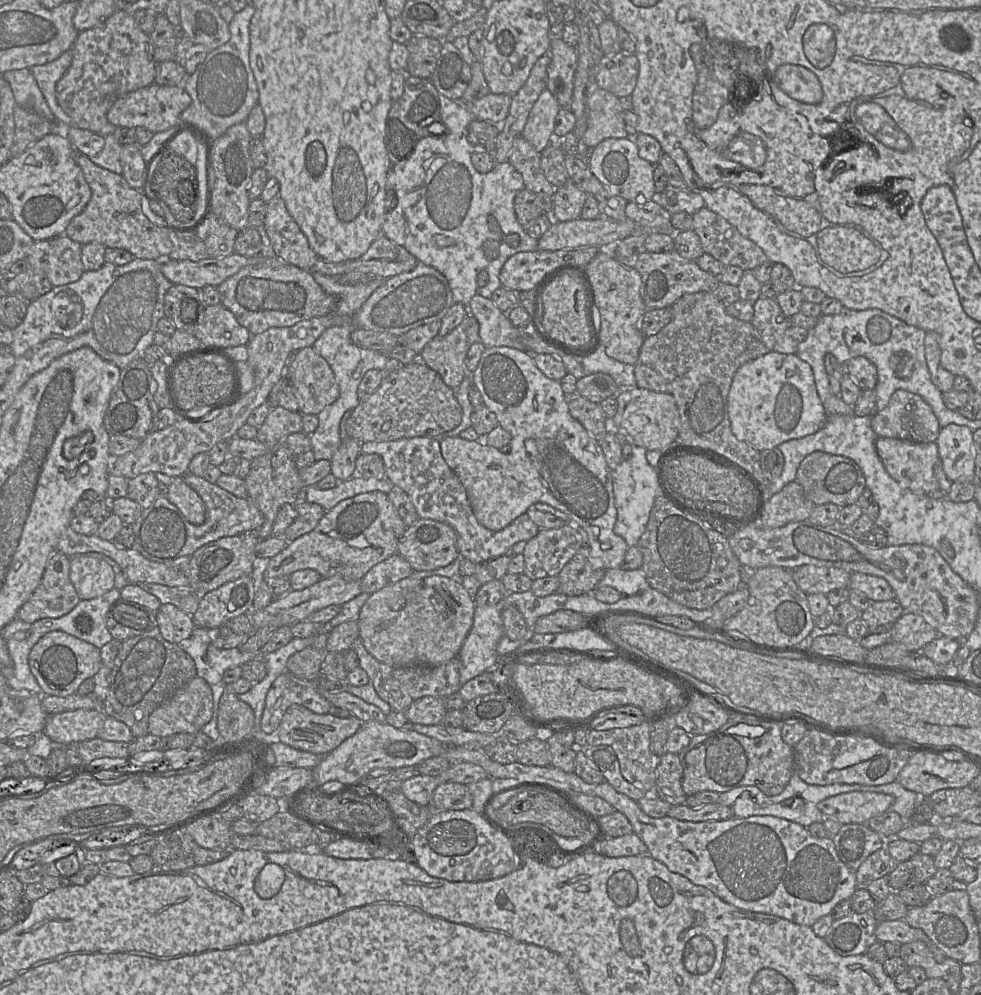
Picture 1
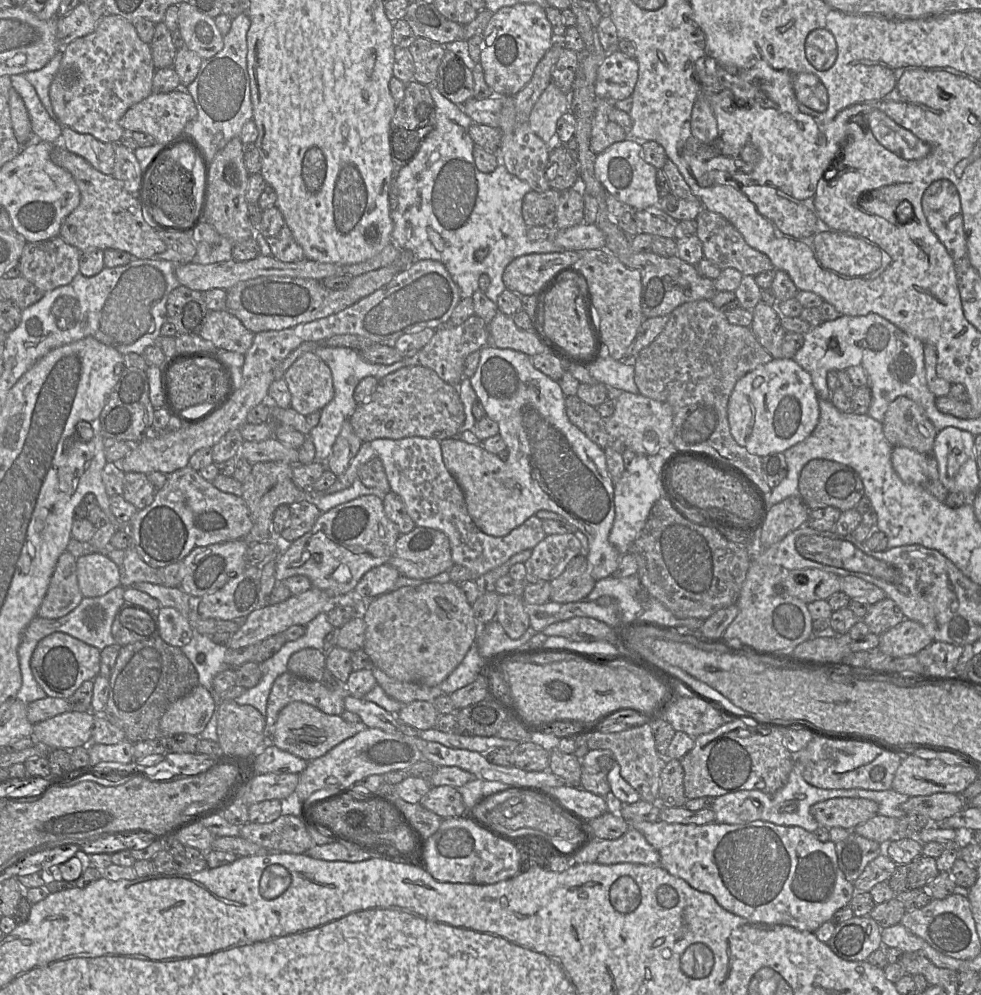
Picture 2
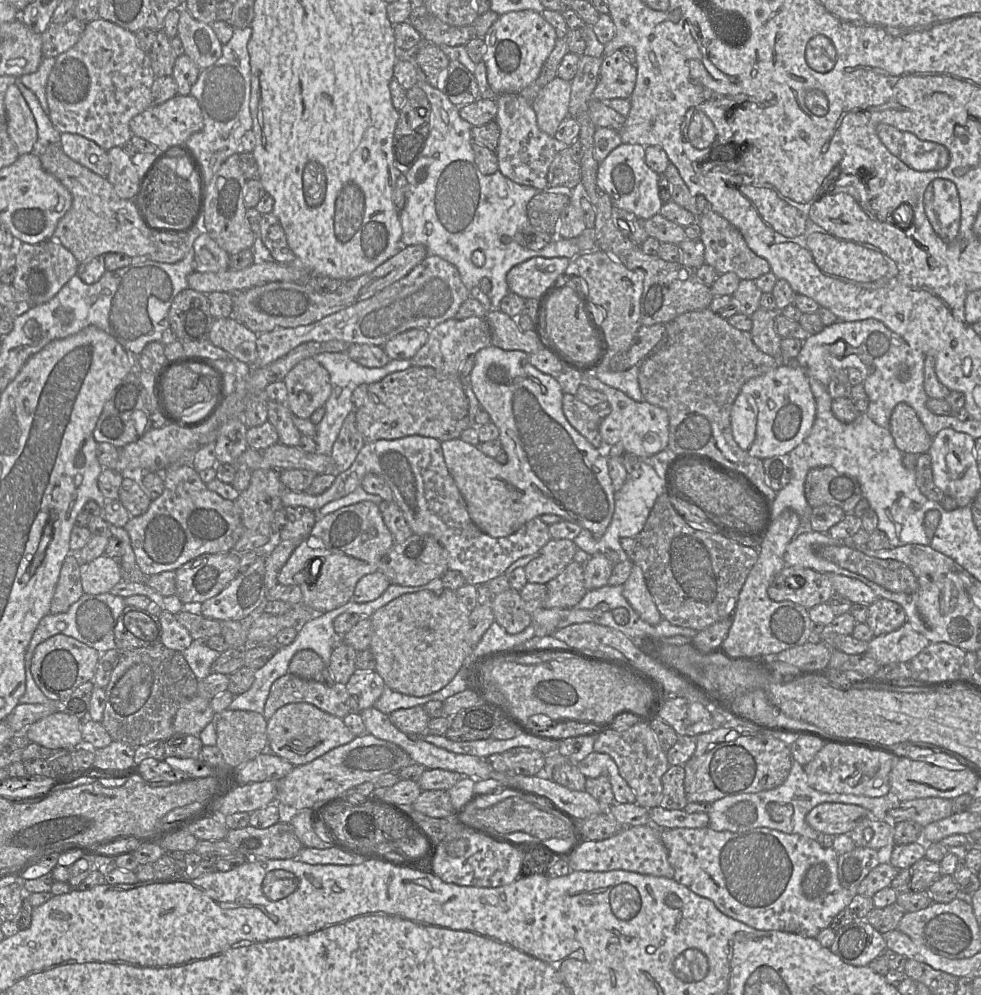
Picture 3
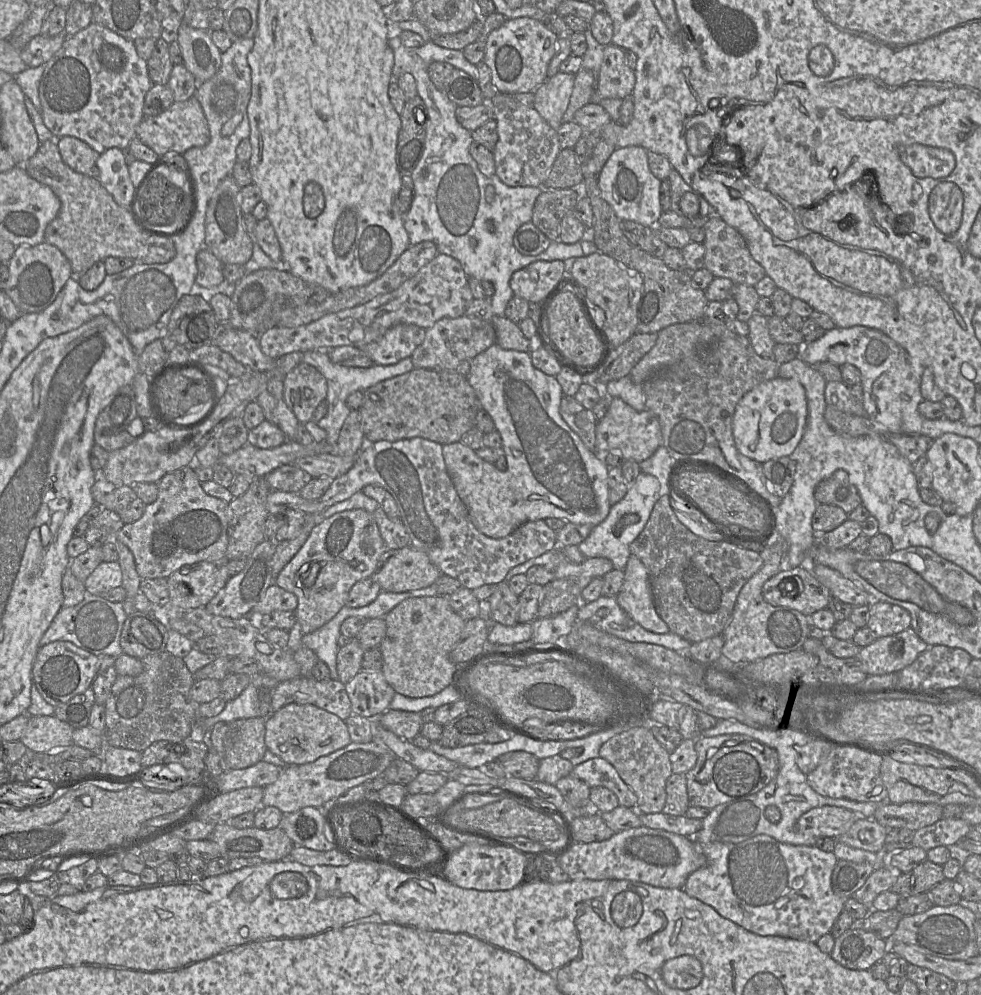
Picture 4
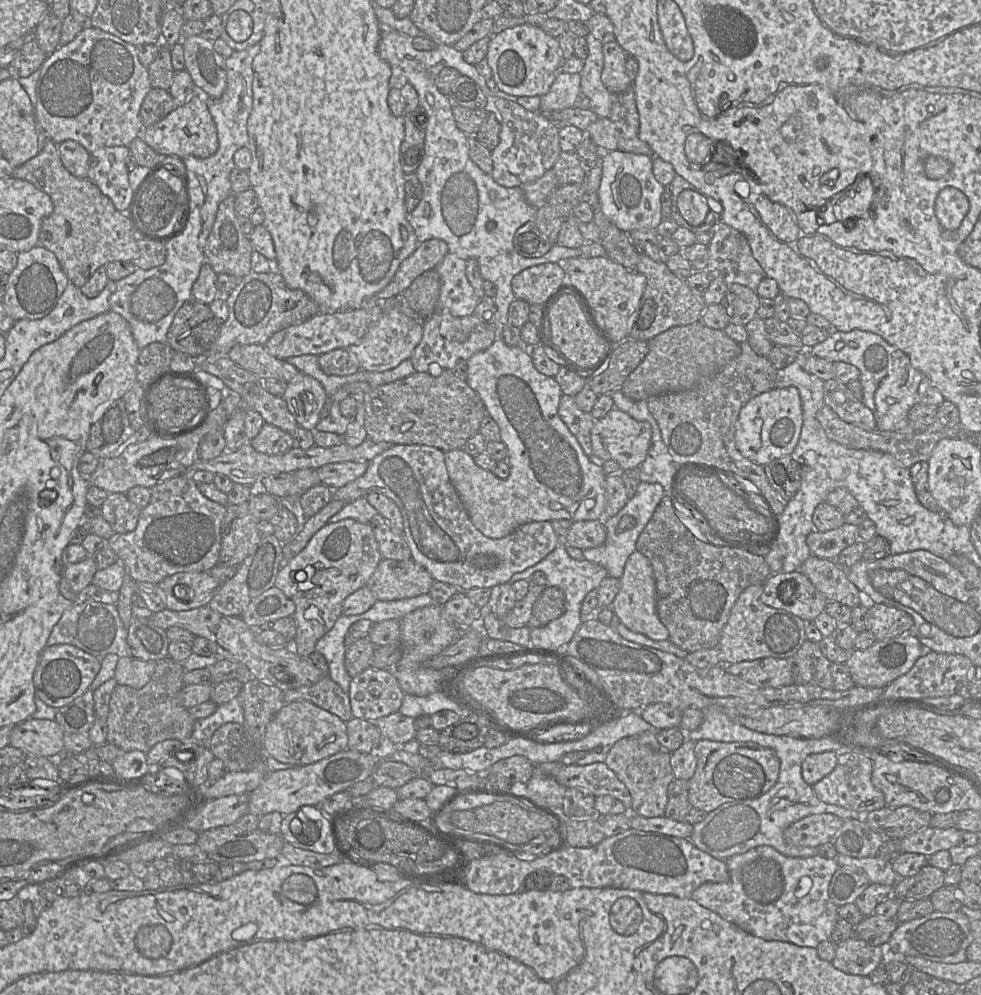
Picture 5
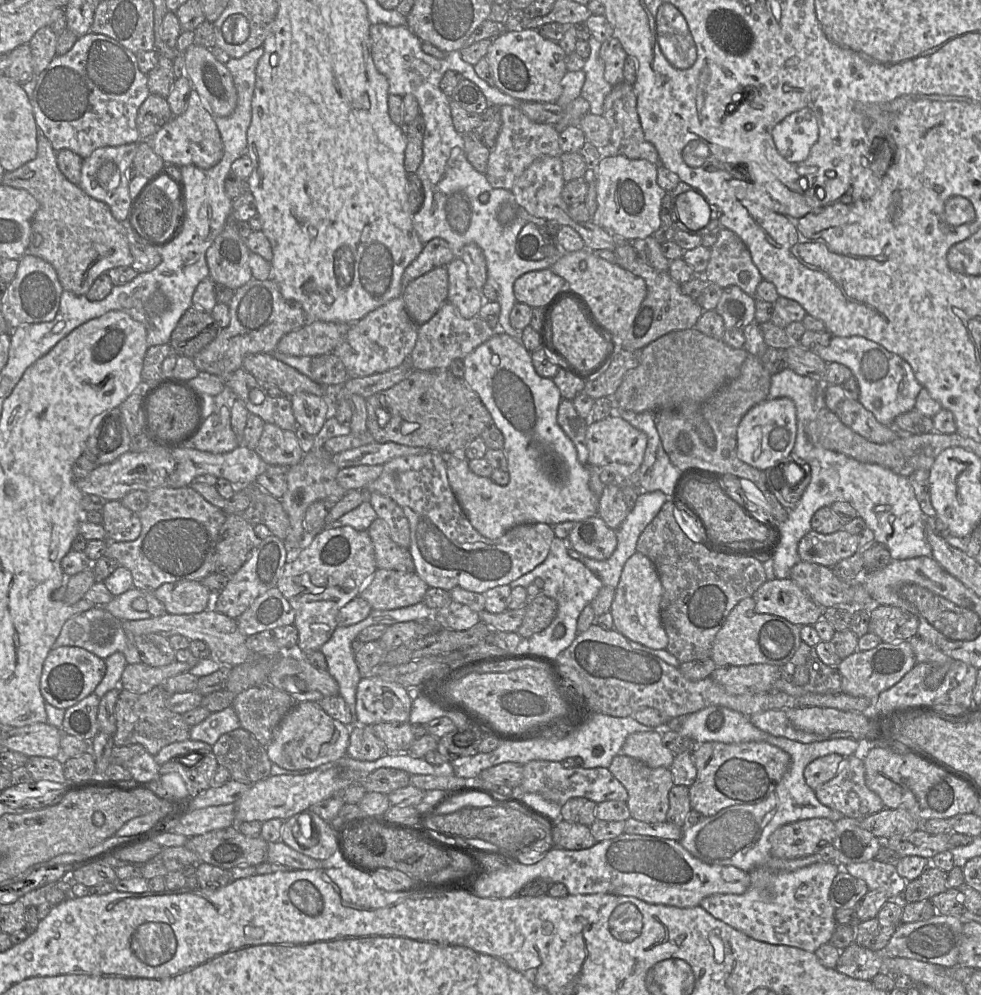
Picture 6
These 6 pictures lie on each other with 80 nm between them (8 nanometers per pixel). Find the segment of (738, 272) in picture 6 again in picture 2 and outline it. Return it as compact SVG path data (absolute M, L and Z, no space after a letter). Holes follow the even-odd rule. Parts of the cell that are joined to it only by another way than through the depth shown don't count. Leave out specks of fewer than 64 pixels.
M703 208L695 220L698 224L696 235L702 242L704 258L712 261L722 270L734 268L745 276L754 277L761 272L774 270L771 259L750 246L739 230L723 215Z

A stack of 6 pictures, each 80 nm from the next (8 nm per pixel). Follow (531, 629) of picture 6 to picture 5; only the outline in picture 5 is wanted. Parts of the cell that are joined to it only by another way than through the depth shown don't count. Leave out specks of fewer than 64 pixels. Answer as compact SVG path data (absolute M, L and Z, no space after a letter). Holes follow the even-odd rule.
M555 586L544 587L533 605L532 615L527 624L530 629L547 625L566 611L566 596Z

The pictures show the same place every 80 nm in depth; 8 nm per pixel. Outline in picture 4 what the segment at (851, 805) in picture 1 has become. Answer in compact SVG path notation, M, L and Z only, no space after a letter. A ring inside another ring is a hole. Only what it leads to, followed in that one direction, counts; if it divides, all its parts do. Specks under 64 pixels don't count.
M821 806L804 813L796 824L796 831L817 839L824 837L838 839L856 820L856 814L849 809Z

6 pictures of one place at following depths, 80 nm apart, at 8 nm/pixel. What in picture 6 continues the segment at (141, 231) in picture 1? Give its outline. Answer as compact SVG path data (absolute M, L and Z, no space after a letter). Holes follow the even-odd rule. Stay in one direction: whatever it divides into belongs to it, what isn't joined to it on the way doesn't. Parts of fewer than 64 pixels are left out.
M37 126L38 150L35 159L11 172L5 172L2 184L28 191L39 203L31 223L31 236L27 253L50 263L58 275L64 290L76 295L86 295L94 281L102 273L120 266L131 266L133 256L129 247L129 228L112 215L109 206L87 195L79 185L70 182L57 164L57 151Z

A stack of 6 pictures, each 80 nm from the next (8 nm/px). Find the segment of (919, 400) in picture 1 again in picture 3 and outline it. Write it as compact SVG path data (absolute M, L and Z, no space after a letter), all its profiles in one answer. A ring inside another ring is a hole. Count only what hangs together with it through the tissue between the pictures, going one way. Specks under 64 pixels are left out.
M898 403L891 414L889 430L897 448L903 453L927 453L933 438L928 434L915 410L907 403Z

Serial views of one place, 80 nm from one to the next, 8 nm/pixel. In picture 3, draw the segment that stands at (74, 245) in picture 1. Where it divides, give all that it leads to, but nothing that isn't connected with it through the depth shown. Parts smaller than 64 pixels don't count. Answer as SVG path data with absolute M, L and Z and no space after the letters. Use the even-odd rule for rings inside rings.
M53 238L37 244L16 243L13 264L16 274L10 284L33 306L50 301L73 276L77 275L79 266L75 256Z

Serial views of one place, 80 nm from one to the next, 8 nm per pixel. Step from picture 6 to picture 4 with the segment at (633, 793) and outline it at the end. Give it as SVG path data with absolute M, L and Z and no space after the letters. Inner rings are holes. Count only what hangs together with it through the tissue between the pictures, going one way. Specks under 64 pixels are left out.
M647 719L647 720L648 720L648 724L633 727L629 730L626 730L624 732L621 732L621 733L613 736L612 738L607 740L600 747L600 750L599 750L599 756L604 758L605 760L607 760L611 765L613 765L613 767L616 769L617 773L619 774L620 778L631 788L631 790L636 795L637 802L636 802L636 808L635 809L640 814L653 814L653 813L663 812L663 808L664 808L665 803L666 803L666 782L667 782L667 779L673 773L672 767L671 767L671 762L670 762L670 753L655 739L655 737L653 736L651 730L650 730L650 727L649 727L649 719Z

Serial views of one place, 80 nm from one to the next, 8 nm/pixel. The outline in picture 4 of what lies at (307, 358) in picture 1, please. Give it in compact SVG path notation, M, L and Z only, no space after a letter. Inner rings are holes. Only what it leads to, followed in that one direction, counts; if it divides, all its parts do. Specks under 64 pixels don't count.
M300 363L283 377L283 399L300 424L312 420L314 411L327 396L327 381L315 367Z

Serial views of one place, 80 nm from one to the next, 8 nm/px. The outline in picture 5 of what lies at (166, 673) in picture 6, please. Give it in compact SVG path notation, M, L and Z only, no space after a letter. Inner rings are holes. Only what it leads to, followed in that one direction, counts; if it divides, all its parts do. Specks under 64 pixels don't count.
M134 657L119 658L114 678L119 685L143 688L155 671L156 661L142 661Z

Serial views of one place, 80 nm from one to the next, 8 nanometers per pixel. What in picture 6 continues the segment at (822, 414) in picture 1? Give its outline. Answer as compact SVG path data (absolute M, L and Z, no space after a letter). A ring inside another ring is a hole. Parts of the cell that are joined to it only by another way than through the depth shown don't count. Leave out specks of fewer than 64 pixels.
M786 397L766 399L751 408L741 419L737 429L737 456L746 464L765 471L790 456L797 435L794 402Z

